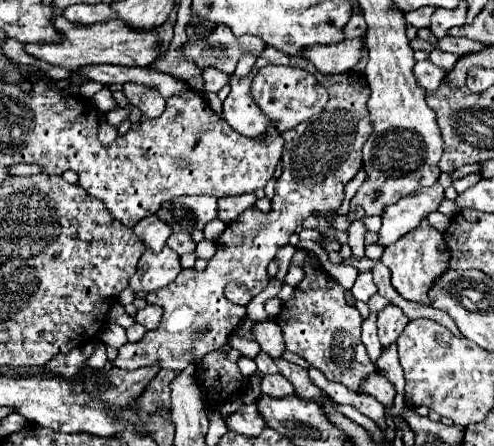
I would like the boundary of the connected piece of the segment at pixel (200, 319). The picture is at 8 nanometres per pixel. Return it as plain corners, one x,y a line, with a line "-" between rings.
355,71
343,73
343,75
317,73
317,79
321,83
325,83
327,93
329,93
329,101
327,101
325,109
321,111
321,115
297,125
295,129
283,131
283,139
285,139
283,175
279,177
279,181
275,185
275,197
271,199
271,211
261,213
255,207
249,207
235,223
229,223
227,229
221,233
221,237
215,241
217,251
209,259
209,263
203,271
185,269
185,271
181,271
181,283
179,283
179,275
177,275
177,279
171,281
165,289
149,293
147,301
163,307
163,319
161,319
159,327
153,331
147,331
141,341
125,343
123,347
119,347
119,357
113,363
115,367
139,369
139,367
157,365
163,369
181,371
181,367
185,367
187,363
201,361
207,353
221,349
229,341
233,331
237,329
239,321
247,315
241,305
235,305
225,297
225,293
223,293
225,287
229,283
241,283
243,287
249,289
251,295
259,295
269,283
269,275
267,275
269,261
275,259
281,245
289,243
289,237
301,227
301,223
311,215
335,217
335,211
343,203
345,185
355,177
355,173
363,165
361,163
361,149
367,141
367,137
371,135
371,123
369,123
369,111
367,111
369,87
365,83
365,75
355,73

